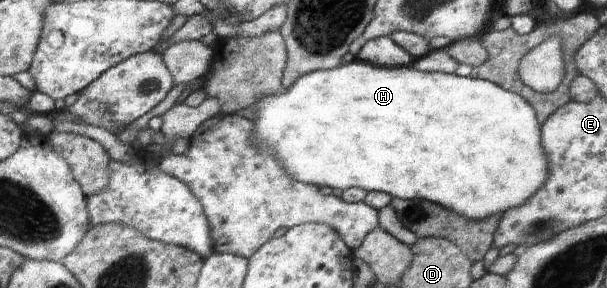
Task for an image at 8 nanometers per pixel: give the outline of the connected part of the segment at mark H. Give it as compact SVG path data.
M354 58L350 63L338 65L335 69L320 69L305 74L287 91L282 88L275 95L265 97L260 103L254 104L254 107L257 108L259 118L254 122L254 139L262 141L295 179L317 187L330 186L338 190L358 187L366 192L380 191L399 199L432 201L457 215L482 221L495 214L503 215L512 209L518 209L534 197L549 178L549 158L542 143L542 126L536 110L522 95L484 79L461 77L440 71L424 72L413 66L402 68L378 66Z

